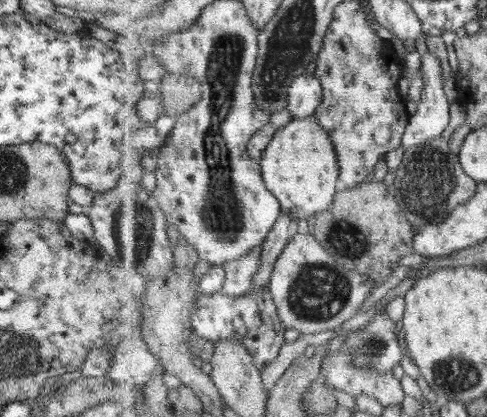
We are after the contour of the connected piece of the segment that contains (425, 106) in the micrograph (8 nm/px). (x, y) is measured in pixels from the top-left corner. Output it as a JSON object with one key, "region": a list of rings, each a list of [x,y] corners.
{"region":[[[426,54],[421,58],[424,88],[417,111],[409,121],[403,134],[403,148],[411,152],[421,148],[428,141],[439,137],[450,124],[450,104],[444,92],[442,62],[436,54]]]}

